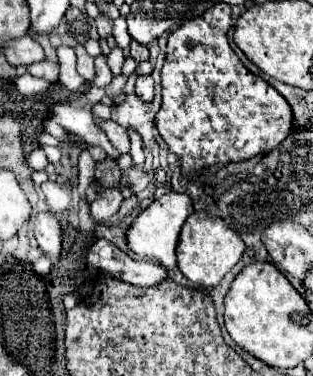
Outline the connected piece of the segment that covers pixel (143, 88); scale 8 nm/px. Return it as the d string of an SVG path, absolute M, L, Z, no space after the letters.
M139 76L137 84L135 84L135 94L143 100L143 102L151 102L153 100L153 78L151 76Z

